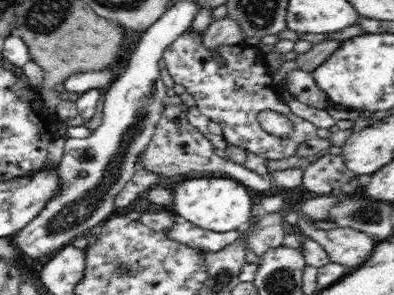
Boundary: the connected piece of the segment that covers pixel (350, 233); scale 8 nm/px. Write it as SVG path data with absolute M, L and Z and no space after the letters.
M300 213L297 230L317 242L328 254L330 263L347 268L360 266L368 260L378 240L354 228L338 227L334 230L324 230L316 227L314 222Z

